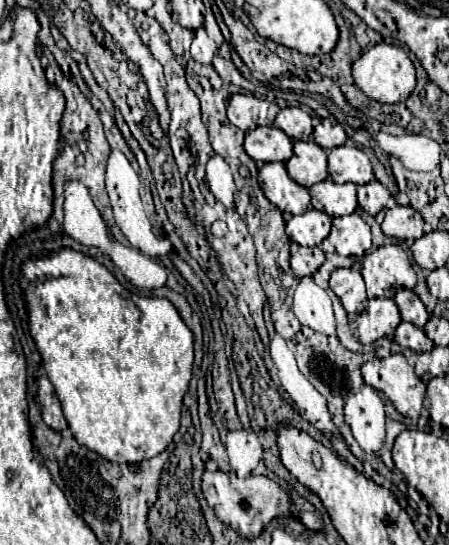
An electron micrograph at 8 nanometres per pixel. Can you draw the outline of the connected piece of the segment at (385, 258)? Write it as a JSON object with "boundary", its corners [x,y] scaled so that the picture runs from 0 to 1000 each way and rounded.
{"boundary":[[[851,450],[811,468],[806,508],[815,516],[820,549],[878,545],[882,530],[922,530],[927,501],[909,464],[886,450]]]}

